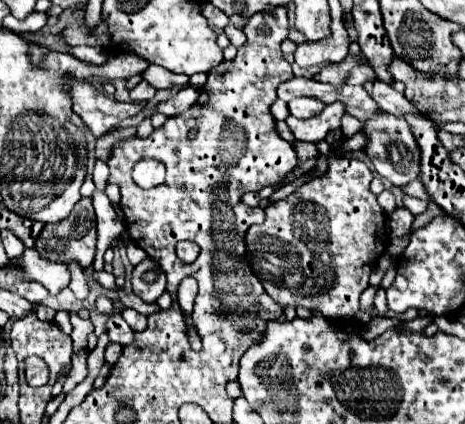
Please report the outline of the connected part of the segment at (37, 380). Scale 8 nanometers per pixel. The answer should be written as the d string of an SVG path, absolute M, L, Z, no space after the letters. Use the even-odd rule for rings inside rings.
M32 355L26 359L25 376L31 387L41 387L49 381L49 369L43 359Z

